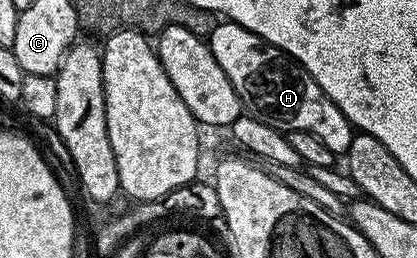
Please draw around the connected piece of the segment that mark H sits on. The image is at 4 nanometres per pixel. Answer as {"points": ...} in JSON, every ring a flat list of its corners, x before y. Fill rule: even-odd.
{"points":[[228,19,218,23,207,40,211,55,215,55,215,63,223,67,223,75,231,79,231,87,235,87,242,106,250,114,286,134,307,131,315,135,315,139,323,139,323,144,331,147,333,153,348,154,355,126,322,91,316,79,288,53,268,45,257,33,247,31,247,27]]}

